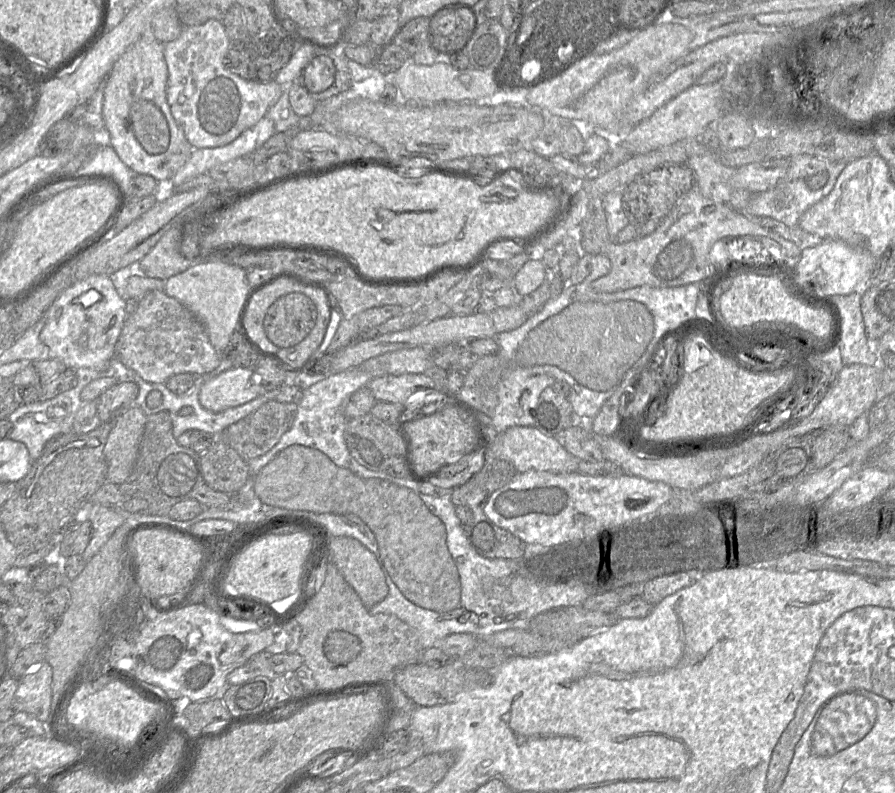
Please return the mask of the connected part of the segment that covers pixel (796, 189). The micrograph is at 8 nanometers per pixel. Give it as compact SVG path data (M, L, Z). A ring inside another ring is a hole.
M827 163L826 171L828 174L828 180L825 186L821 189L810 190L803 178L798 178L792 181L784 181L783 179L783 181L778 182L775 187L768 189L765 192L754 193L746 208L738 212L744 213L751 218L770 217L784 223L791 230L791 241L794 241L797 245L799 245L801 250L803 247L816 246L821 243L823 239L816 235L802 231L799 227L799 219L807 209L819 202L831 192L838 176L847 164L848 163Z

